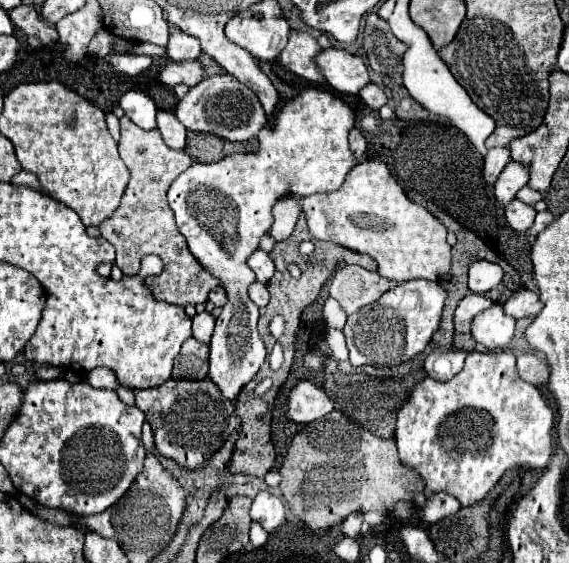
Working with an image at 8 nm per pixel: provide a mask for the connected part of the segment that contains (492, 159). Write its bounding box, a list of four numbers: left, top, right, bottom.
[484,148,510,184]

